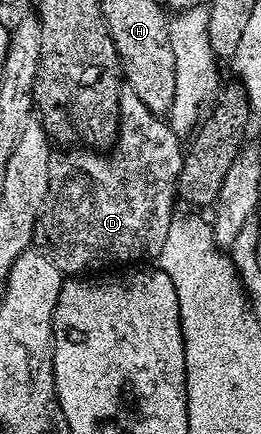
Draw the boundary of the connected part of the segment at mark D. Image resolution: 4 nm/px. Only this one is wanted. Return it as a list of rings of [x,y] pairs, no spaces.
[[[124,89],[119,93],[119,136],[114,147],[106,153],[94,149],[59,150],[49,161],[49,193],[35,226],[34,242],[38,250],[64,273],[87,273],[90,267],[106,268],[103,267],[106,263],[131,265],[134,259],[154,260],[159,256],[176,214],[179,174],[185,154],[184,144],[172,131],[170,122],[152,113],[137,93]]]

